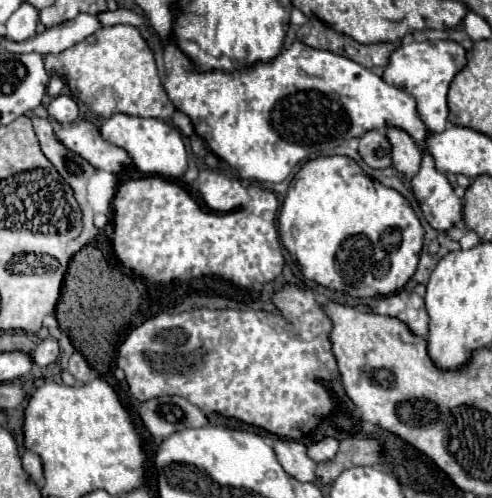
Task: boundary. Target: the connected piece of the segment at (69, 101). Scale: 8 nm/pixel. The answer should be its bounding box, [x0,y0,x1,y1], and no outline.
[48,96,78,124]

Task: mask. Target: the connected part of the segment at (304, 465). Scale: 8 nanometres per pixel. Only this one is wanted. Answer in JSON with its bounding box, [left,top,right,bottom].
[274,440,316,482]

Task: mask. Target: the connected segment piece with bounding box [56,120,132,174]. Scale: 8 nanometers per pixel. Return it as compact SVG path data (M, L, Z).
M82 120L70 126L56 126L56 134L64 146L74 150L76 154L82 154L82 158L86 158L92 166L100 170L118 174L132 164L130 154L120 146L106 142L100 136L100 130L90 122Z

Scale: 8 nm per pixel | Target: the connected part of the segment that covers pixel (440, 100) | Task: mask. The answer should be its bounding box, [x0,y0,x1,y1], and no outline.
[384,40,466,132]

